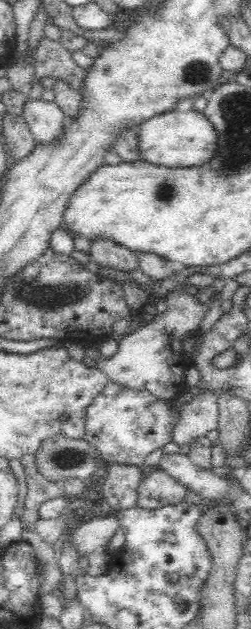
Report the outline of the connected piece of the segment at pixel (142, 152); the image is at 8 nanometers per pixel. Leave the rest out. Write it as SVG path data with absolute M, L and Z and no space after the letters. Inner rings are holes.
M167 110L137 127L137 157L141 162L170 168L203 164L217 149L217 134L208 118L199 111Z

